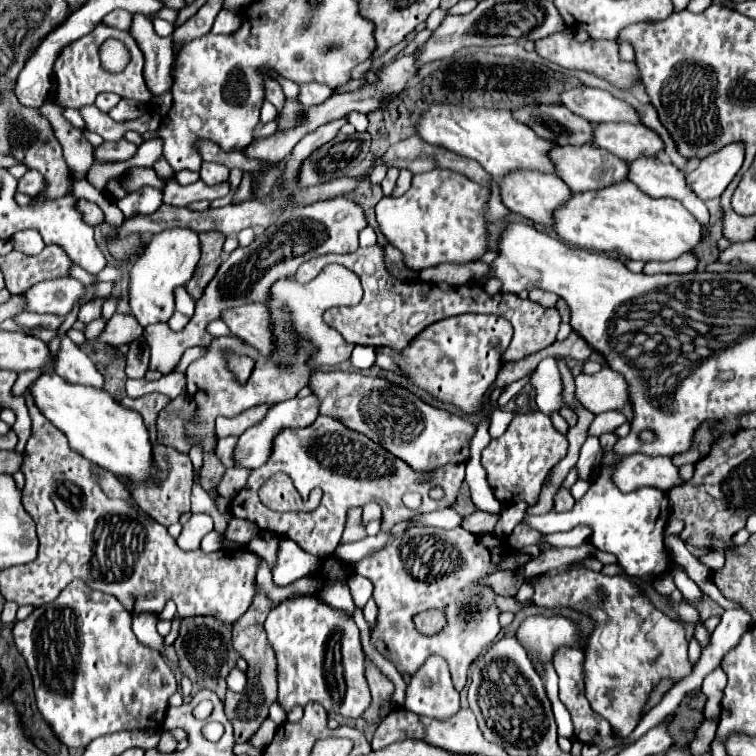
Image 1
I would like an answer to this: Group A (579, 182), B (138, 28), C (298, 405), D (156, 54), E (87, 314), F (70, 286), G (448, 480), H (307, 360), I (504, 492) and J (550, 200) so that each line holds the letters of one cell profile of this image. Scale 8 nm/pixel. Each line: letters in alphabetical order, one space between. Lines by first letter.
A
B D
C
E
F
G
H
I
J

